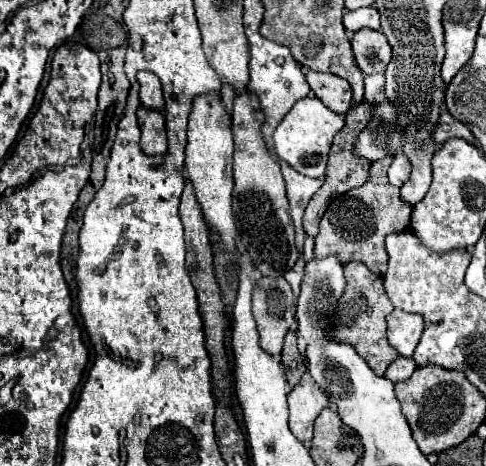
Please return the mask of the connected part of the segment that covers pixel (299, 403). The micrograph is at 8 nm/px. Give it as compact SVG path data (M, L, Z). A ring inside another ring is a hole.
M306 372L300 378L300 382L292 388L292 392L288 394L288 406L290 406L292 434L300 442L310 444L314 420L318 418L322 408L328 406L328 396L318 388L318 384Z

